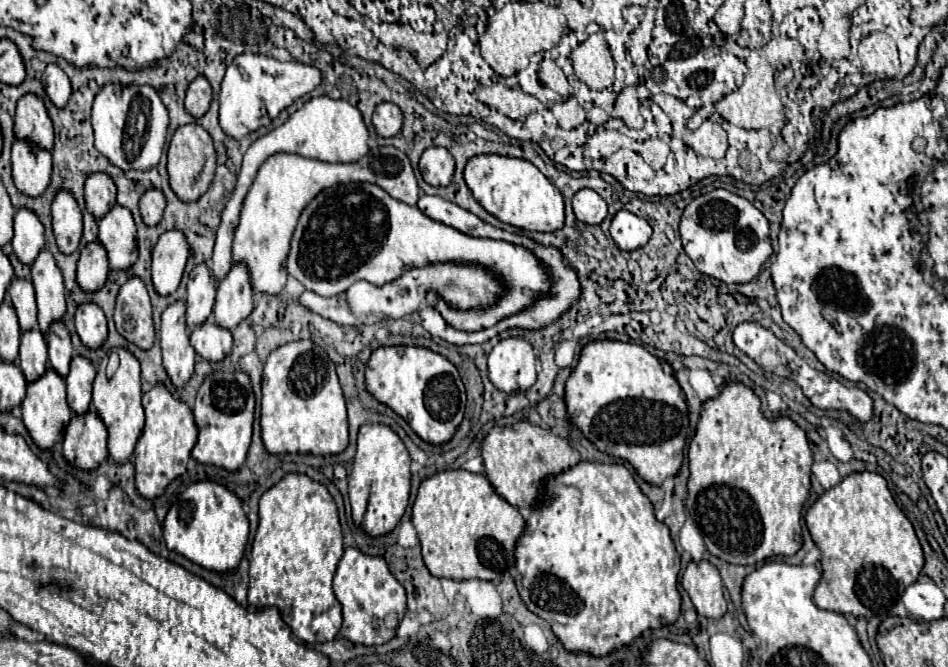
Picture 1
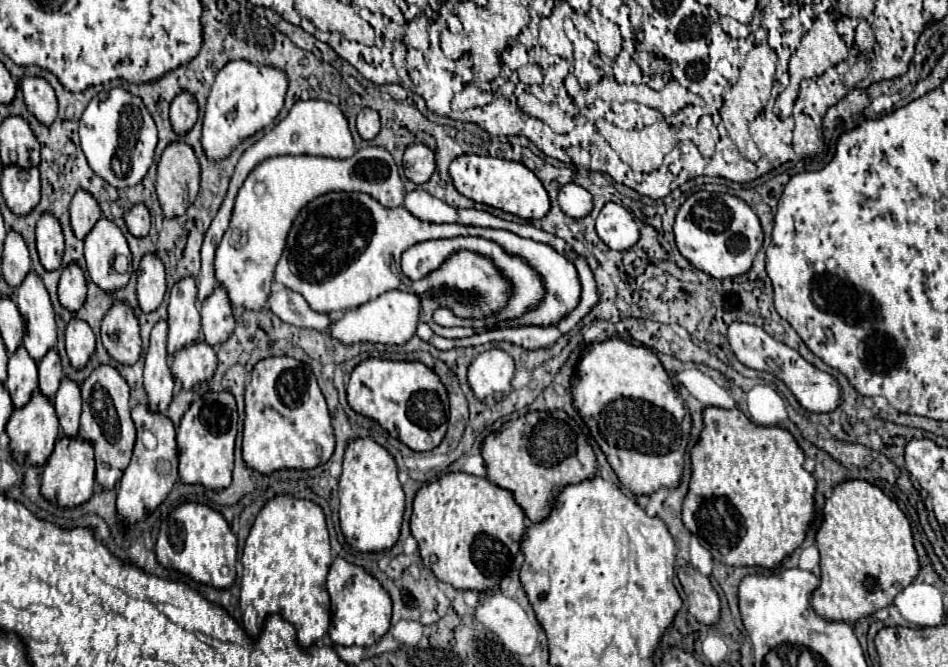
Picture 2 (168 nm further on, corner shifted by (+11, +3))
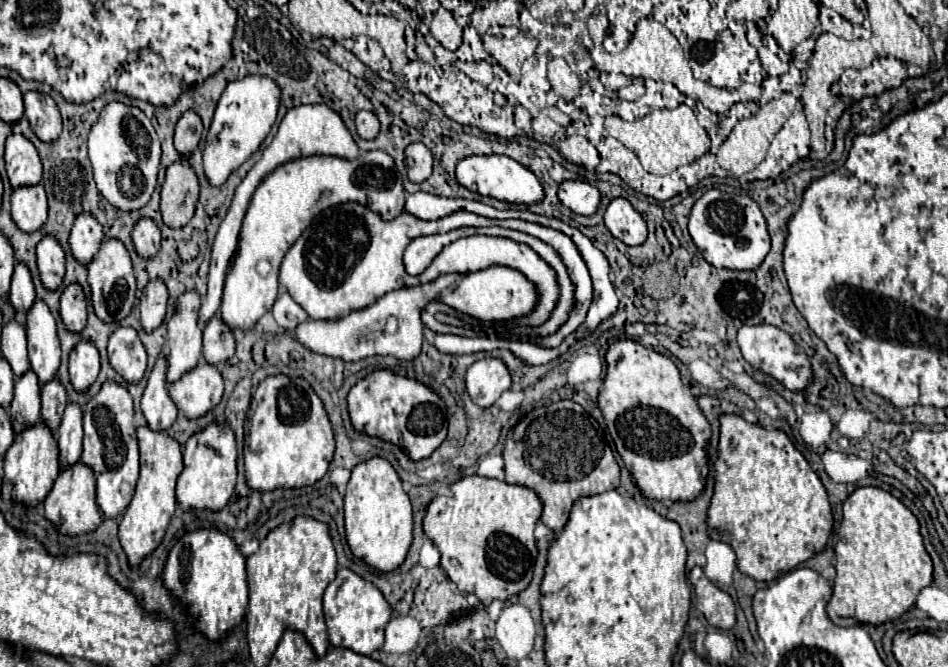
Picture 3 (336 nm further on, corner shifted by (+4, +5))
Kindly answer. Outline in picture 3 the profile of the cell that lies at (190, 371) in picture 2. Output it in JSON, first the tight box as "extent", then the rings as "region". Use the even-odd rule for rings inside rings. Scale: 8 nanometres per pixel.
{"extent":[168,362,224,418],"region":[[[198,362],[196,368],[188,370],[180,380],[172,382],[168,392],[188,418],[198,418],[220,402],[224,392],[224,378],[218,366],[210,362]]]}

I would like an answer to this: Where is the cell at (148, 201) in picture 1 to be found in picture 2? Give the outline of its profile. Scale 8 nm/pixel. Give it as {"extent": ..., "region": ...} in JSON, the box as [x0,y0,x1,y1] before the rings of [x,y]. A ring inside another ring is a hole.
{"extent":[125,204,151,238],"region":[[[145,204],[133,206],[133,208],[127,212],[125,224],[127,224],[127,230],[129,230],[133,236],[145,238],[145,236],[149,234],[149,228],[151,228],[151,222],[149,222],[149,210],[145,208]]]}

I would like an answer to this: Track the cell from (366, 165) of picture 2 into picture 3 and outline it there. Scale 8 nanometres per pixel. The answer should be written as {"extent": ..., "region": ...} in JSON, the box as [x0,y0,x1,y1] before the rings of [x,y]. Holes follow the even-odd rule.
{"extent":[220,150,406,328],"region":[[[370,150],[356,160],[336,156],[304,156],[280,164],[256,188],[246,210],[238,250],[226,274],[220,318],[232,328],[252,328],[274,304],[278,294],[278,268],[284,254],[312,222],[312,218],[334,204],[360,202],[376,210],[384,220],[404,212],[406,190],[394,168],[394,160],[382,150]],[[258,262],[270,262],[270,274],[260,276]]]}

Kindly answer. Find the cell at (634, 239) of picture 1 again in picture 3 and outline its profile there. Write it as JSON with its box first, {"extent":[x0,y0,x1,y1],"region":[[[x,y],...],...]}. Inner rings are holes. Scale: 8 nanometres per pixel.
{"extent":[604,198,646,246],"region":[[[614,198],[604,214],[610,234],[628,246],[640,246],[646,240],[646,222],[626,198]]]}

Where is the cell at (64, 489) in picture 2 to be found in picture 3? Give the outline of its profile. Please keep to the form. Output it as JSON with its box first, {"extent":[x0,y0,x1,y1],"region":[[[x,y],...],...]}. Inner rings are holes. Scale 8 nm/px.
{"extent":[44,462,102,534],"region":[[[76,462],[72,466],[64,466],[44,500],[46,518],[52,520],[60,532],[64,534],[80,534],[90,532],[102,522],[100,508],[96,504],[96,474],[84,462]]]}

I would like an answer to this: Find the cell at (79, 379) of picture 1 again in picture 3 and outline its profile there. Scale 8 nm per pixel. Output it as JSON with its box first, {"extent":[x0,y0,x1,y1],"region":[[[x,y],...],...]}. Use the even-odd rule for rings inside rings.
{"extent":[58,402,82,466],"region":[[[68,402],[58,428],[60,466],[72,466],[82,456],[82,408],[76,402]]]}

